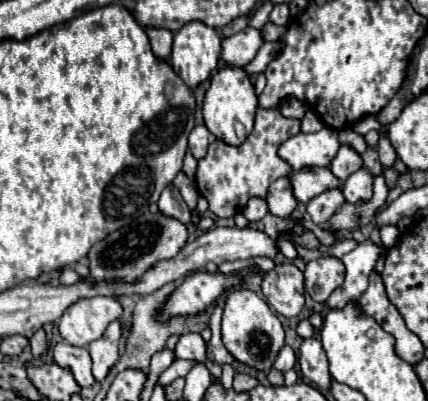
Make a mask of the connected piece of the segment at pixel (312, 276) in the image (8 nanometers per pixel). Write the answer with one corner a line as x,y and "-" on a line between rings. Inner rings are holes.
321,255
319,259
307,263
303,275
305,275
307,293
315,301
325,303
327,297
343,283
345,265
341,259
333,255

